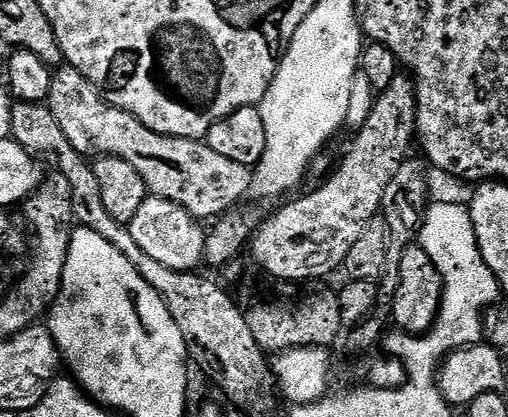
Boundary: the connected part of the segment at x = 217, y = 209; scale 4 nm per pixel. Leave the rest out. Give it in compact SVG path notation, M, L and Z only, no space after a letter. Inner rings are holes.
M68 66L61 70L54 75L47 105L67 138L82 154L89 154L93 144L98 144L101 156L114 155L131 162L152 195L175 202L198 218L220 217L230 211L229 207L241 195L248 193L250 169L231 162L231 158L223 158L223 154L215 154L215 150L201 140L164 136L143 126L130 112L110 106L82 72Z

